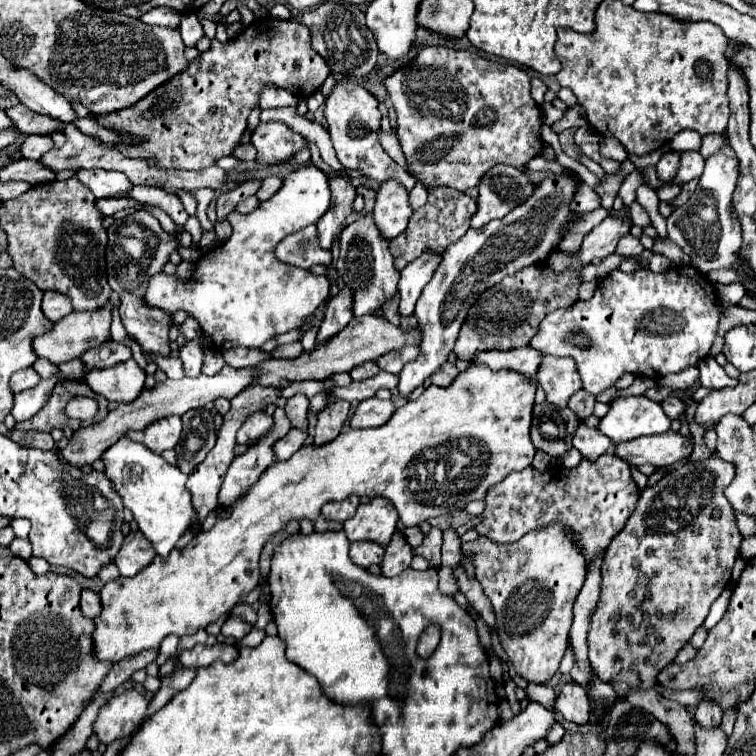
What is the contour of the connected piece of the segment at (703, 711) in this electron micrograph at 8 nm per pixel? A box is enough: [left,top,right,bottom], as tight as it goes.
[696,700,722,730]

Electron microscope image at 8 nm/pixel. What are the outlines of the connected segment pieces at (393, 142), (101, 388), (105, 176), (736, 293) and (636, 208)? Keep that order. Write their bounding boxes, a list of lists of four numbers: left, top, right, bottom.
[[380,130,406,168],[86,358,146,402],[76,170,132,198],[716,282,746,304],[630,200,650,226]]

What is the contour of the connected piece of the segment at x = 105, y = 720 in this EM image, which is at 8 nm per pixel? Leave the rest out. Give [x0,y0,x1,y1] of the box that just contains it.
[94,690,148,744]

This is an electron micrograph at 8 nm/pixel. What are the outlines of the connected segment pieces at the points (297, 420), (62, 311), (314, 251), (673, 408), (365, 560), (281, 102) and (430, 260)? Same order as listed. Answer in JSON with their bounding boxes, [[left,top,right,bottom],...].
[[284,394,308,430],[42,290,74,322],[276,224,332,268],[660,396,684,418],[350,542,384,568],[258,84,298,110],[398,252,442,316]]

